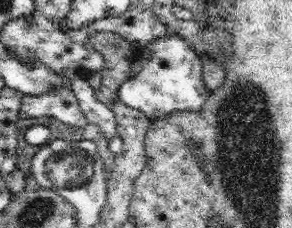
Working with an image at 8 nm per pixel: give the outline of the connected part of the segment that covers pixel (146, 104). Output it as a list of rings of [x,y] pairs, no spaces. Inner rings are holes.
[[[179,35],[156,38],[141,48],[140,70],[119,87],[119,100],[141,112],[151,121],[168,117],[174,112],[198,112],[211,98],[202,81],[200,54]]]

